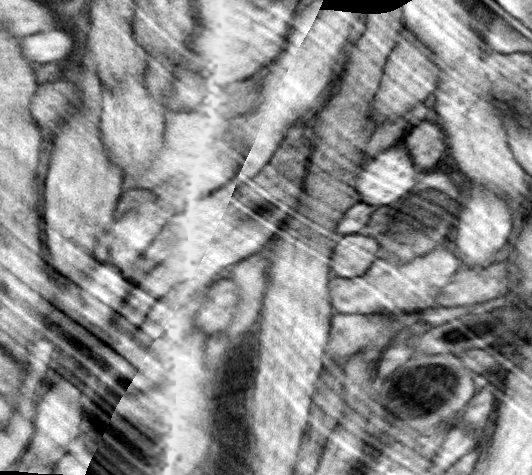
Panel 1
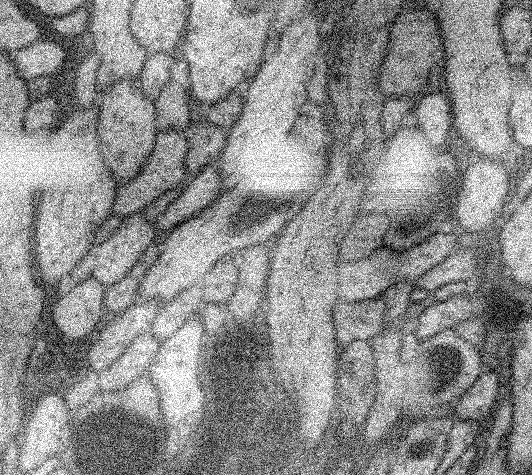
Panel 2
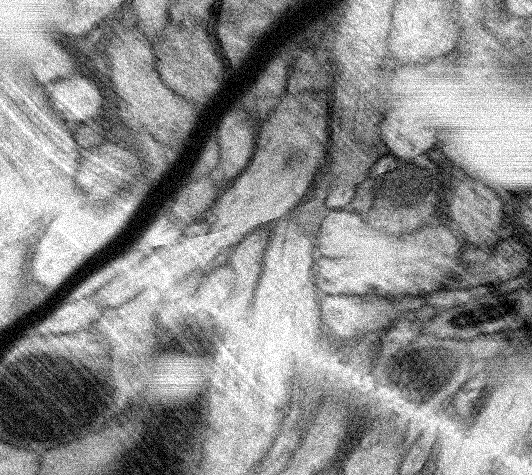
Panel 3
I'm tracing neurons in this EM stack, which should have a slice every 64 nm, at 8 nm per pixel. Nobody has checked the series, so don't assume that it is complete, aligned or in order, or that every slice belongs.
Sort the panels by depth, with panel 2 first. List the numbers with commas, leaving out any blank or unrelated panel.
2, 1, 3

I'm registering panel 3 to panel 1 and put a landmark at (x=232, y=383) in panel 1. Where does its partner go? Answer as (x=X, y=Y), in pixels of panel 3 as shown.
(x=183, y=346)

